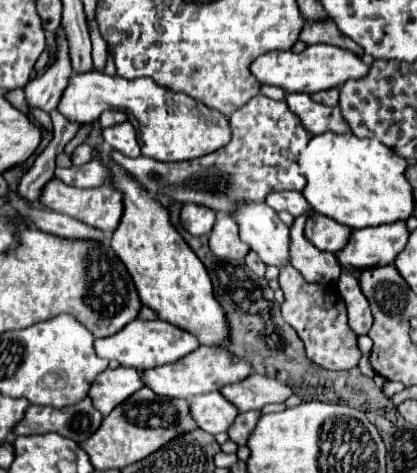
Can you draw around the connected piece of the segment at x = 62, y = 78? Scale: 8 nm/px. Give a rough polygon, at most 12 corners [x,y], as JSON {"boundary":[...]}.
{"boundary":[[64,31],[56,61],[24,87],[28,113],[56,109],[72,75]]}

